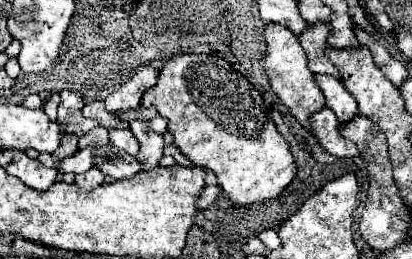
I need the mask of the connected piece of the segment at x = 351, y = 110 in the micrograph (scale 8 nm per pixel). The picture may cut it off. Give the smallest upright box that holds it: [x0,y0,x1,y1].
[316,75,358,123]

